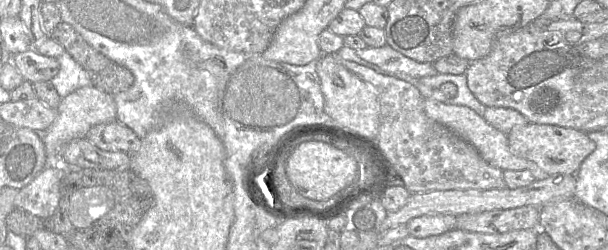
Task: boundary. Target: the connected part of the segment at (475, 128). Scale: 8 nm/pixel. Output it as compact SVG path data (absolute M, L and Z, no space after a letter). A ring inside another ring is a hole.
M432 98L424 99L424 110L432 120L446 126L458 136L470 143L490 165L501 170L530 170L539 174L538 166L530 160L522 158L513 153L509 147L507 135L494 128L484 117L478 115L474 110L463 105L452 105L437 101Z

